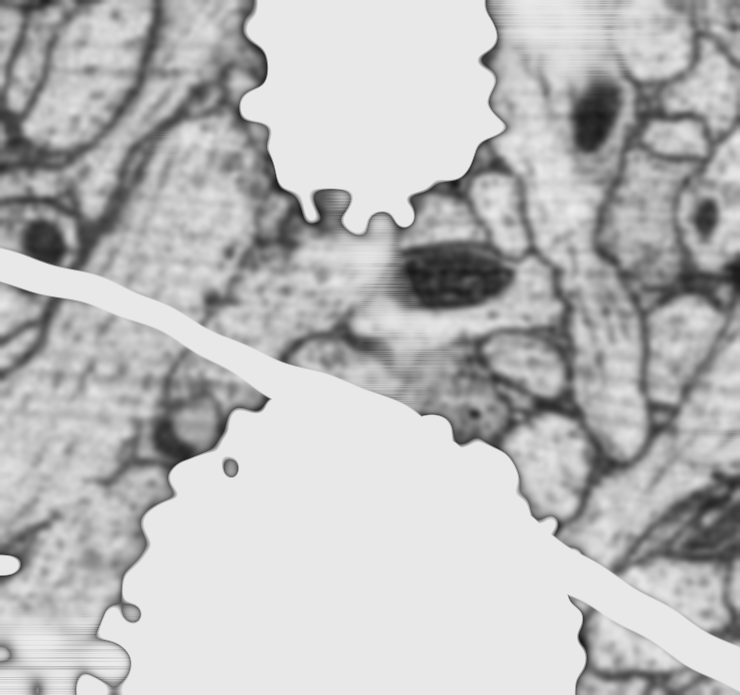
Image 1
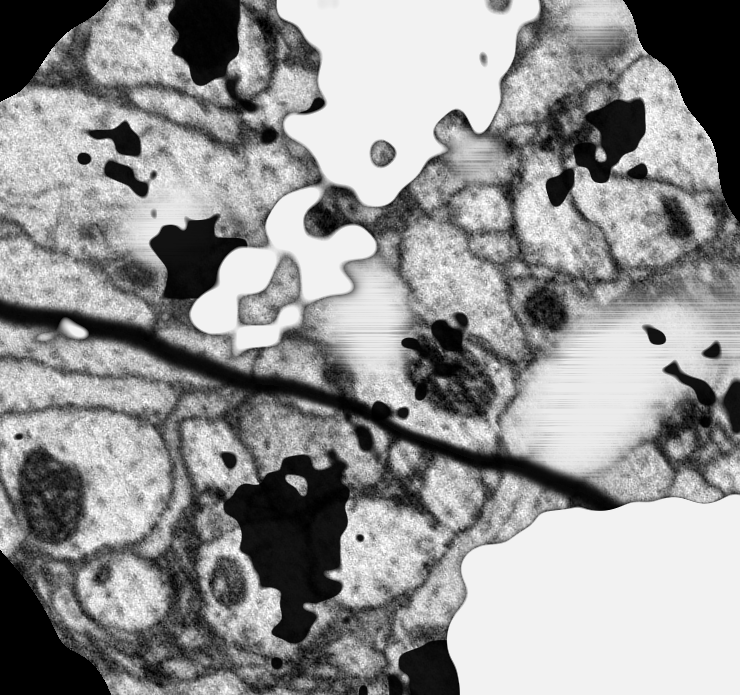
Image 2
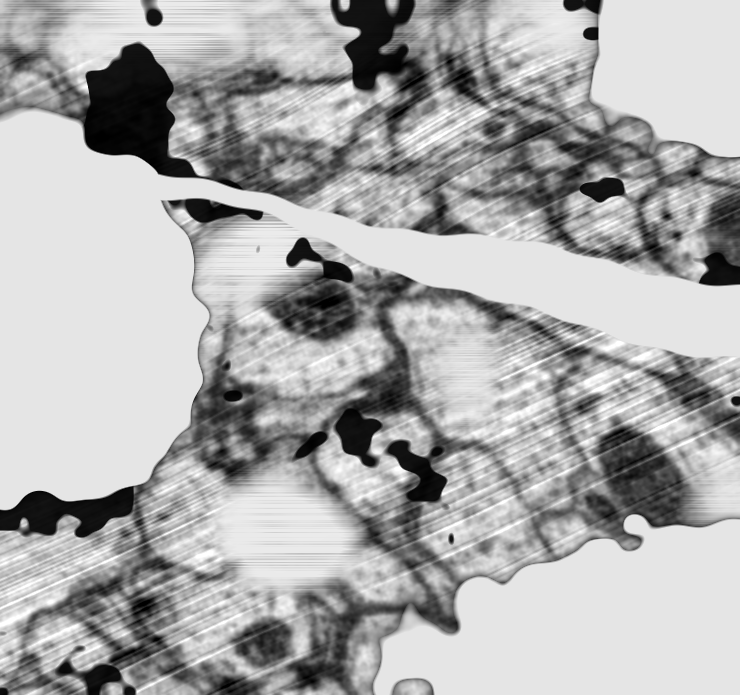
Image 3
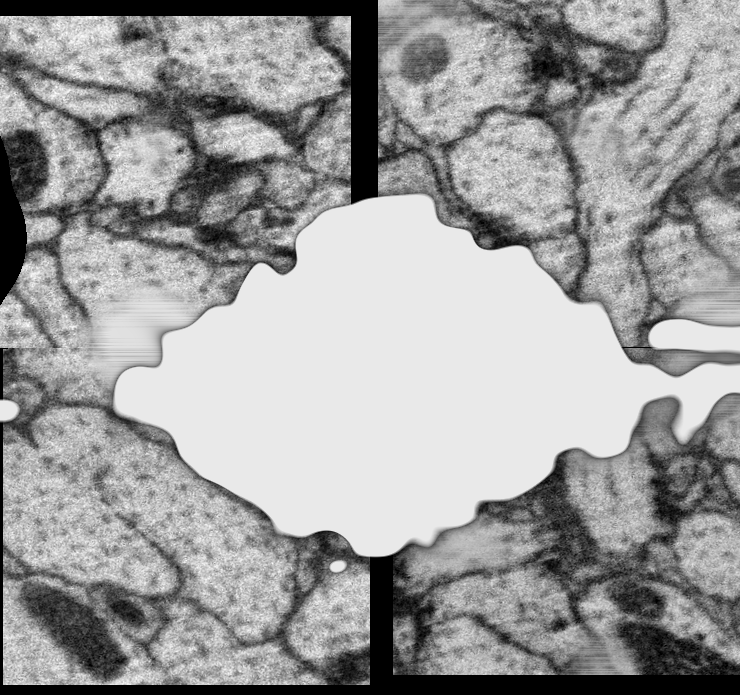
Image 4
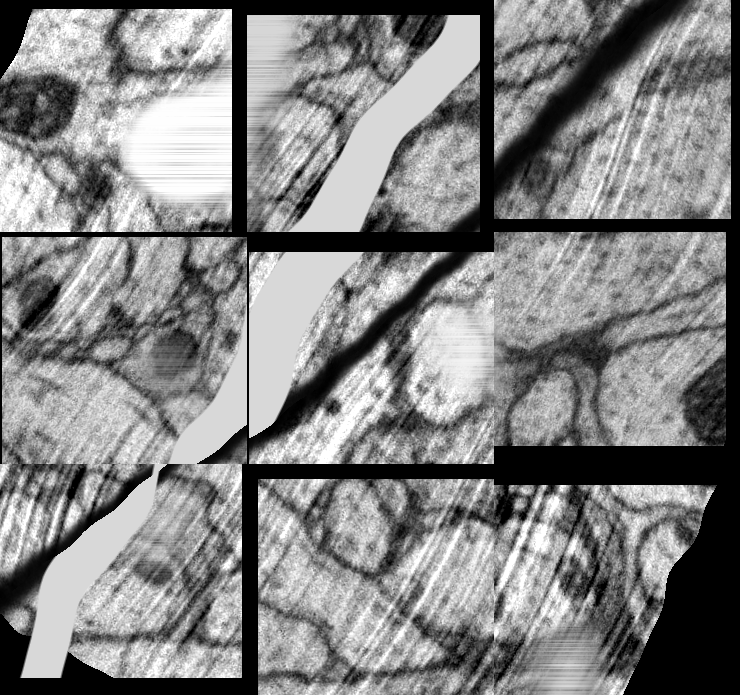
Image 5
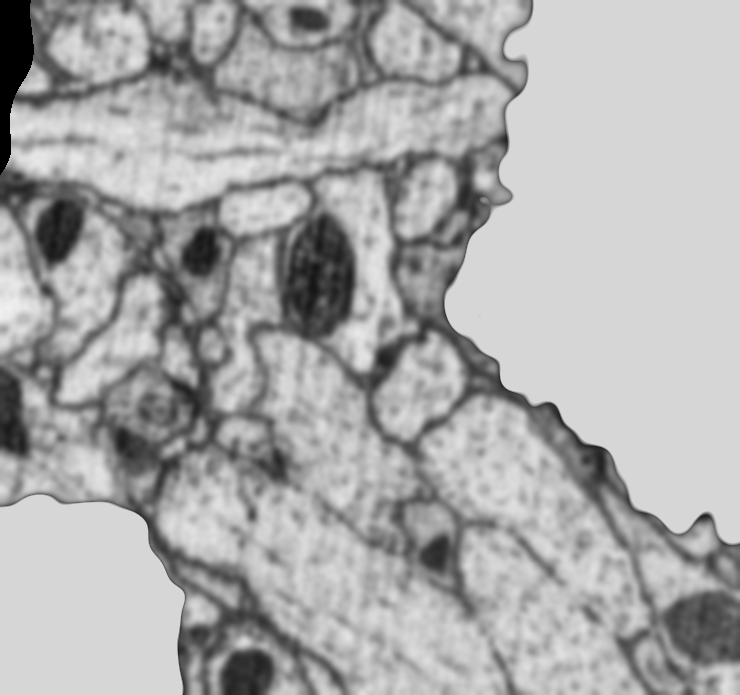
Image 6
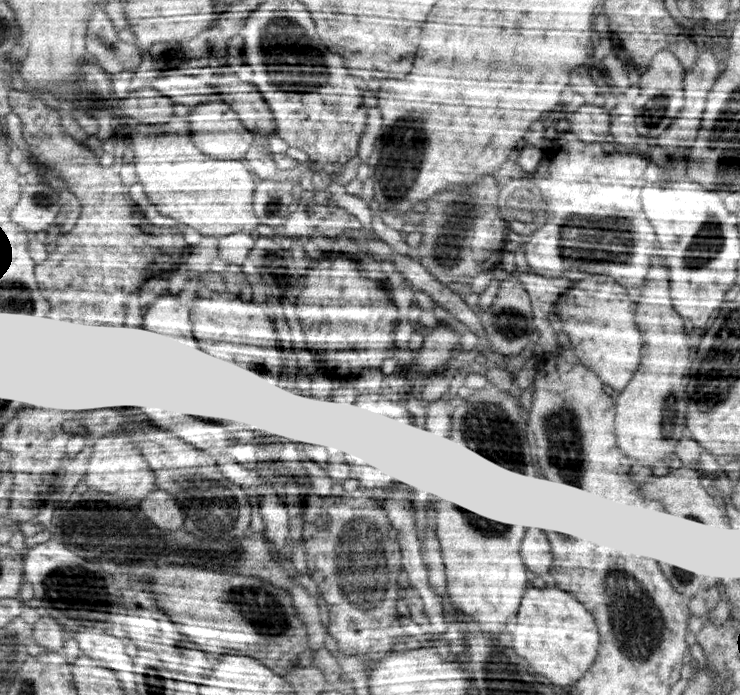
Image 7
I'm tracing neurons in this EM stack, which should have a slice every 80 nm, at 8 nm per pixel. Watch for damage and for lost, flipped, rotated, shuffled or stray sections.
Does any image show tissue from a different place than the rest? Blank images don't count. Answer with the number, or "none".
7

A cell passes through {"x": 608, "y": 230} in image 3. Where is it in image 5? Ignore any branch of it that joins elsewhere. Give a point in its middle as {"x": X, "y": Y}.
{"x": 355, "y": 94}

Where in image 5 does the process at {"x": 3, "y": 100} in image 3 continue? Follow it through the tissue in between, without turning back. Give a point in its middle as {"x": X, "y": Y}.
{"x": 8, "y": 541}

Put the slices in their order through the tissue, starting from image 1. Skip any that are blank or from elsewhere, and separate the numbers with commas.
1, 6, 5, 2, 4, 3

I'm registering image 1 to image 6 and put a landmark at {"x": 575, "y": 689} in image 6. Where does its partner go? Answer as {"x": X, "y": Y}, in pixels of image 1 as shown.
{"x": 46, "y": 589}

